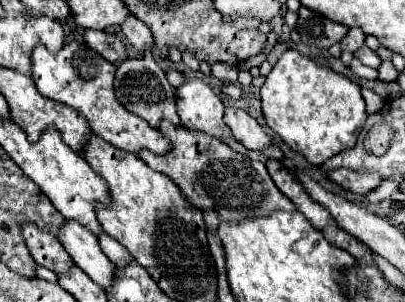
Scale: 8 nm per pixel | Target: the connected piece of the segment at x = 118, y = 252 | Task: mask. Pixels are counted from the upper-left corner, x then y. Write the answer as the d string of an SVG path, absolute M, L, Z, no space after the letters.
M100 232L100 234L98 234L98 240L100 240L102 252L104 252L116 266L122 266L122 264L126 264L128 258L132 258L132 256L128 254L128 250L126 250L124 246L120 246L114 238L110 238L106 232Z

